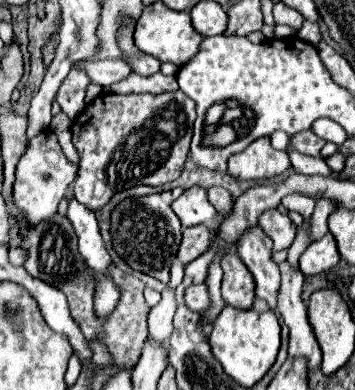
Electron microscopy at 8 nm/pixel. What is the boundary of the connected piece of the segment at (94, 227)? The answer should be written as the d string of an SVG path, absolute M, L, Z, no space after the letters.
M72 198L68 204L66 216L74 224L74 230L78 234L80 254L84 256L88 268L92 268L96 274L104 274L112 260L110 260L110 254L98 232L98 222L96 222L94 212L88 212L88 208L84 208L84 204L80 204Z

